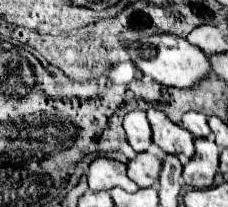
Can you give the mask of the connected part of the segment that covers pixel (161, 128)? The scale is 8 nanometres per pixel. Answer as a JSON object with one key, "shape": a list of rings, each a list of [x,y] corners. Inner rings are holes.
{"shape":[[[150,108],[146,114],[152,126],[154,144],[158,144],[168,154],[178,154],[184,158],[194,156],[194,138],[186,128],[174,124],[164,112],[158,112],[156,108]]]}

